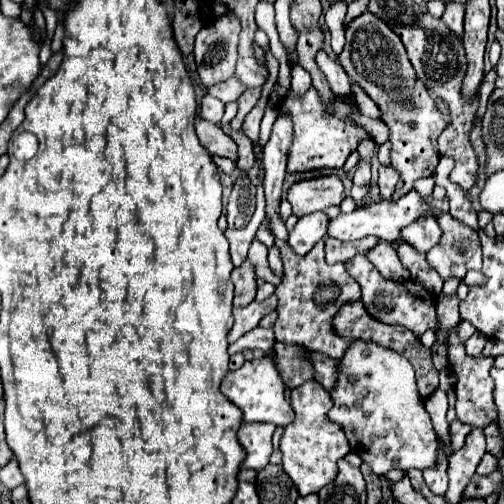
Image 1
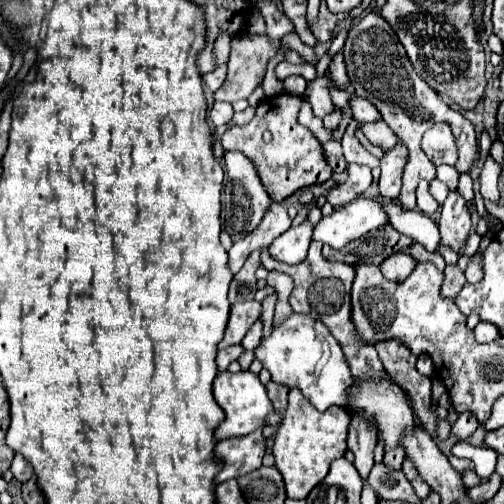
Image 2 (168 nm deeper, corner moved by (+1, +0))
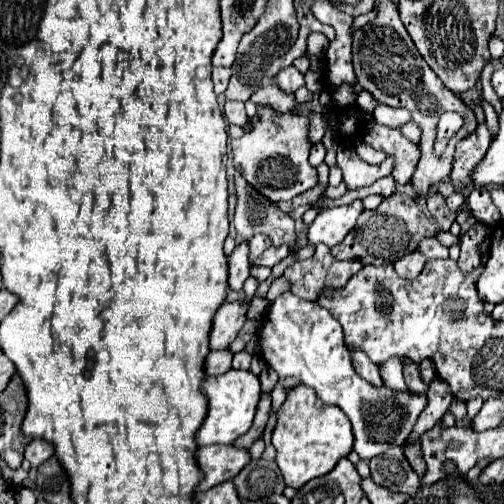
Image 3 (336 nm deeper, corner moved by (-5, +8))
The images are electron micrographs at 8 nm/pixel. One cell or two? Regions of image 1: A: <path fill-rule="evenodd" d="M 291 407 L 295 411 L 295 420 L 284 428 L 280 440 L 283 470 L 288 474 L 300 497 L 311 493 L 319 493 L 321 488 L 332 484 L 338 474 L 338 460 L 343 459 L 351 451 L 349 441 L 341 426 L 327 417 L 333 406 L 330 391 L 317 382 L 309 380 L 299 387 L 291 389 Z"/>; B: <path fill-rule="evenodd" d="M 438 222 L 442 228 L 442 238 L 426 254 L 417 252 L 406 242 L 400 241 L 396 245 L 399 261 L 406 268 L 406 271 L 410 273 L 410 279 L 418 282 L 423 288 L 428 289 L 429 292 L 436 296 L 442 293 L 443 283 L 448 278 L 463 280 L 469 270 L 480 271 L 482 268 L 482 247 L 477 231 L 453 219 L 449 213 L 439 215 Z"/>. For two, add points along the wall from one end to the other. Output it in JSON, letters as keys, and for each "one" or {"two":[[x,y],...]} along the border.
{"A":"one","B":{"two":[[426,254],[425,258],[429,266],[443,281]]}}

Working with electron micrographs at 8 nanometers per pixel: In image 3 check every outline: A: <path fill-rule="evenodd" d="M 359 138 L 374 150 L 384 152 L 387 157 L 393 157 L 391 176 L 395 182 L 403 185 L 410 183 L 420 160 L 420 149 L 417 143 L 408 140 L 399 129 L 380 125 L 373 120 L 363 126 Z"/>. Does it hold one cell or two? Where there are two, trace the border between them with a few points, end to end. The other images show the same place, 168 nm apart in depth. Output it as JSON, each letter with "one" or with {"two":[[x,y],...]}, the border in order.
{"A":"one"}

